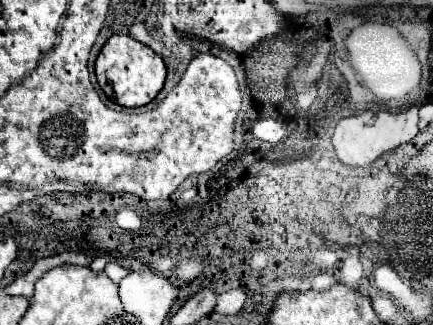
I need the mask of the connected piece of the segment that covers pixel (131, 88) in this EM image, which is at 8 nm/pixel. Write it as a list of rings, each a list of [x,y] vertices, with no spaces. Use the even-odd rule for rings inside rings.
[[[119,33],[119,35],[111,35],[109,41],[103,45],[95,61],[95,73],[103,93],[111,101],[123,107],[141,107],[153,101],[153,97],[161,91],[167,75],[167,65],[165,59],[157,55],[151,47],[135,41],[125,33]]]

